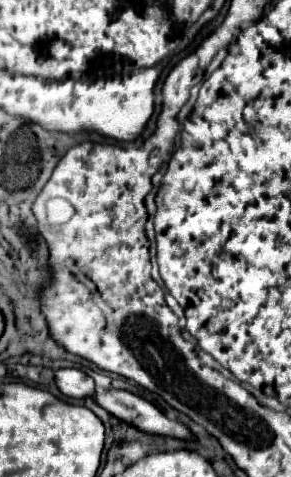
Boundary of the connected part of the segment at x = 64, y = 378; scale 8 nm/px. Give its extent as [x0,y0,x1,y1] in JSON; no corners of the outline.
[55,368,93,398]

